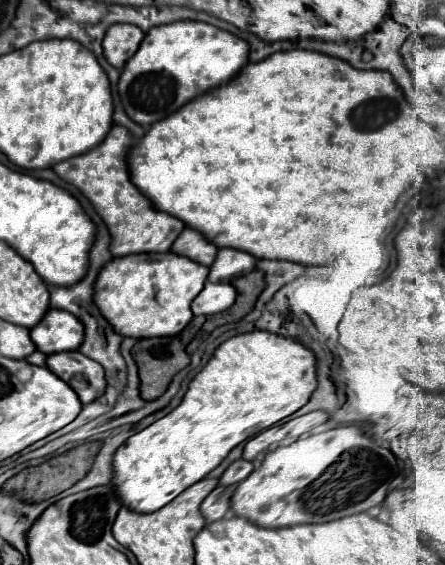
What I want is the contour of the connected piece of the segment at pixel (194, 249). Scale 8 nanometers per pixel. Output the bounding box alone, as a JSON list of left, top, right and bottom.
[169,227,217,267]

